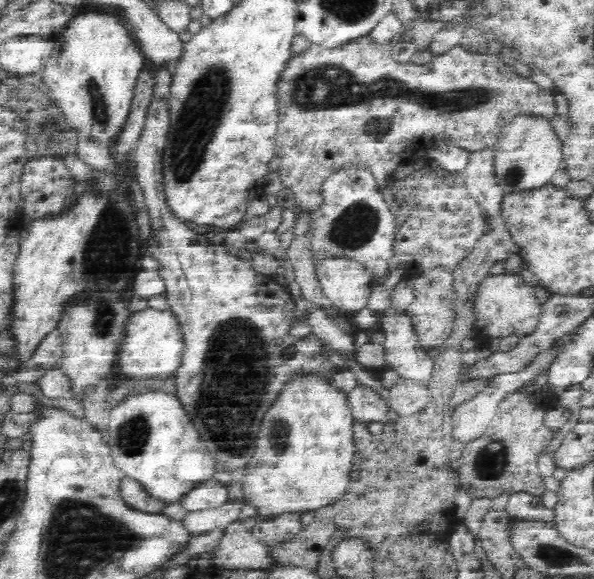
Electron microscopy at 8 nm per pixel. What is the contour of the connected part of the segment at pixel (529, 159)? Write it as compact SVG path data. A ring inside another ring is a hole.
M516 117L509 122L493 148L494 175L504 193L533 190L551 182L553 174L563 167L562 142L544 117Z

